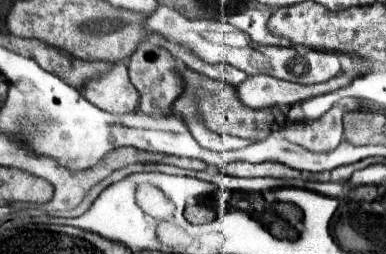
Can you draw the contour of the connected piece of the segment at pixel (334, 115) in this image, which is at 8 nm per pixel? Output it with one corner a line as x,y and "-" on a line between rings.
334,107
312,123
292,123
280,127
280,135
308,151
332,151
342,139
344,109

